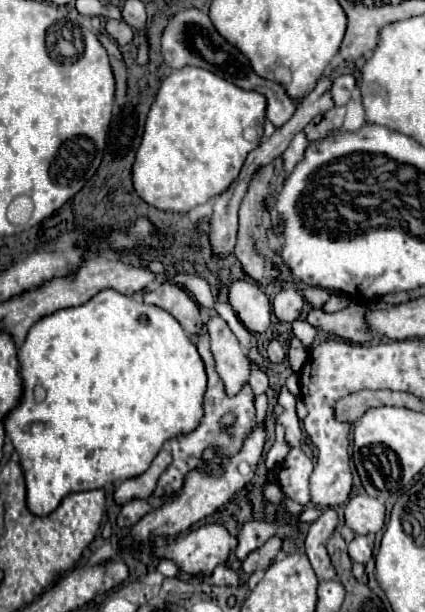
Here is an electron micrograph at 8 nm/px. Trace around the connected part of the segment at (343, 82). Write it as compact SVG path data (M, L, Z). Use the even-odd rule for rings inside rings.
M341 74L333 80L333 86L331 86L331 96L335 100L337 106L341 104L347 104L353 96L353 90L355 90L355 76L353 74Z

